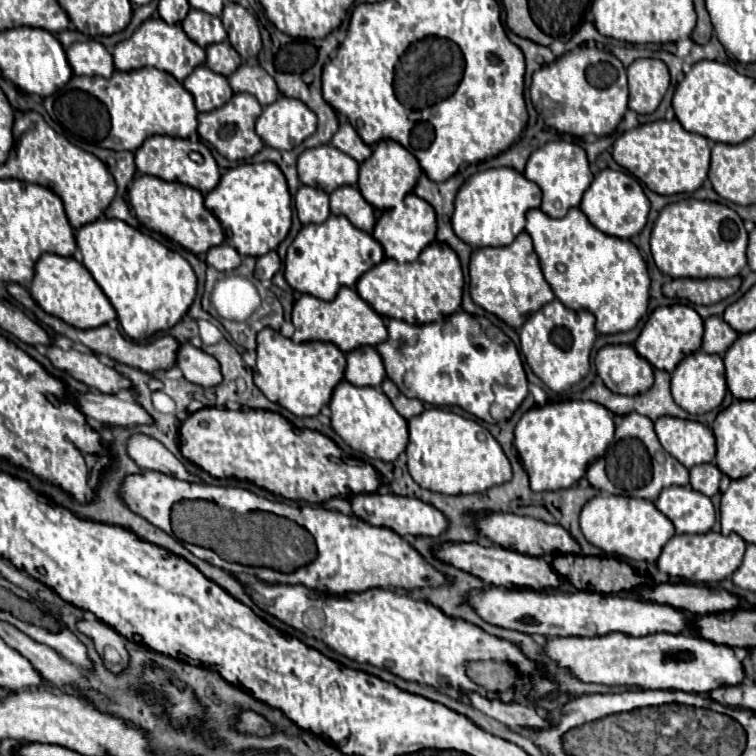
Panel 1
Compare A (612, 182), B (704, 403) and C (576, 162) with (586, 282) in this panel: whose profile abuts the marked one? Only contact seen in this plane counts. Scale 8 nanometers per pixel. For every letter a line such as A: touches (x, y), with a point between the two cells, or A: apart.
A: touches (599, 228)
B: apart
C: touches (554, 216)

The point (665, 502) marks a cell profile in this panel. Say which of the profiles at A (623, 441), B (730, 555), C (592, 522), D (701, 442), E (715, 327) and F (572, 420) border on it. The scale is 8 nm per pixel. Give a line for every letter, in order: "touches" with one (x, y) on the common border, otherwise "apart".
A: touches (670, 486)
B: touches (693, 533)
C: touches (665, 516)
D: apart
E: apart
F: apart

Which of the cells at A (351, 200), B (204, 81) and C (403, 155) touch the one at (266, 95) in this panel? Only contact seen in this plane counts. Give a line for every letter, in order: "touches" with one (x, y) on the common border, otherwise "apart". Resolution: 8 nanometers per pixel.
A: apart
B: touches (229, 85)
C: apart

